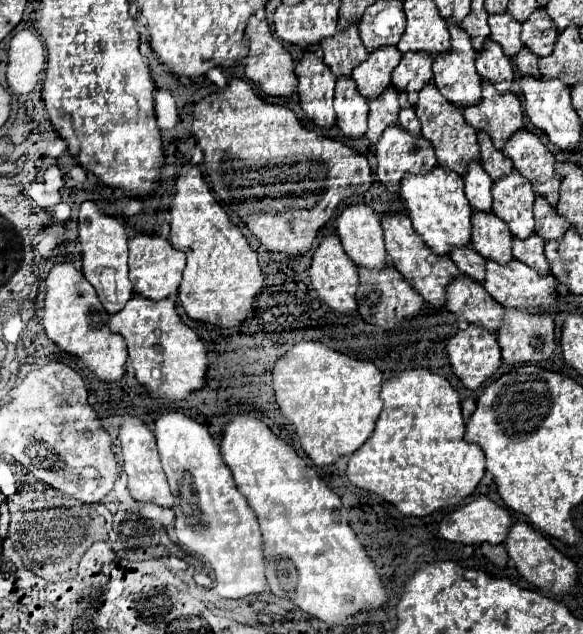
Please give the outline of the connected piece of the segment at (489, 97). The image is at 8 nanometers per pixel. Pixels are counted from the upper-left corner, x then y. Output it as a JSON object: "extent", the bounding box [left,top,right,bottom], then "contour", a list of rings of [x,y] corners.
{"extent":[464,84,524,150],"contour":[[[482,84],[482,102],[464,108],[464,118],[476,130],[488,132],[492,144],[502,150],[506,138],[524,126],[522,106],[516,94],[500,94],[494,84]]]}

